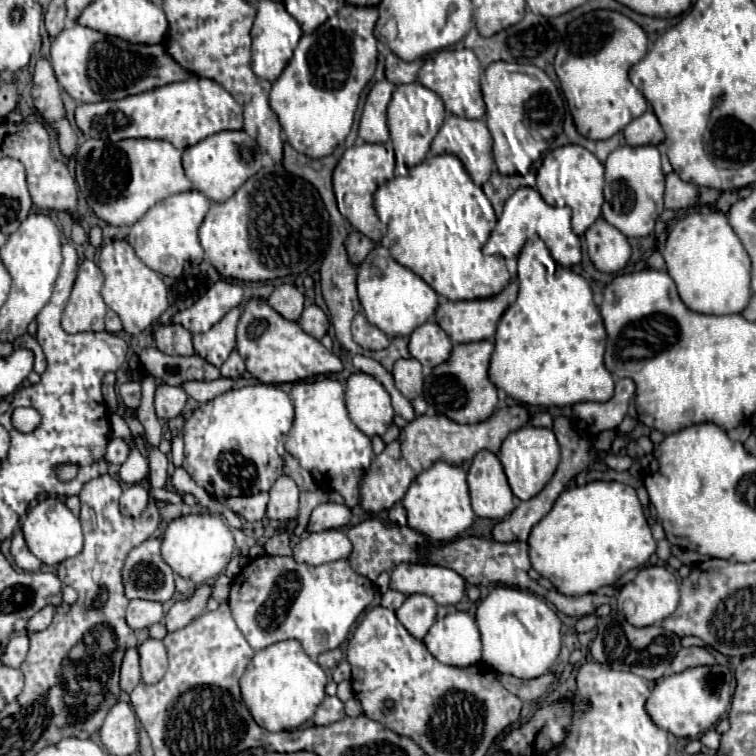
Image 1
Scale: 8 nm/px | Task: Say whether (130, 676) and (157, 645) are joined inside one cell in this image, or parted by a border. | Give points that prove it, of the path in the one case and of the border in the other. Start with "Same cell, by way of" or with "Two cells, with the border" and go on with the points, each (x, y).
Two cells, with the border (138, 647), (142, 683)

